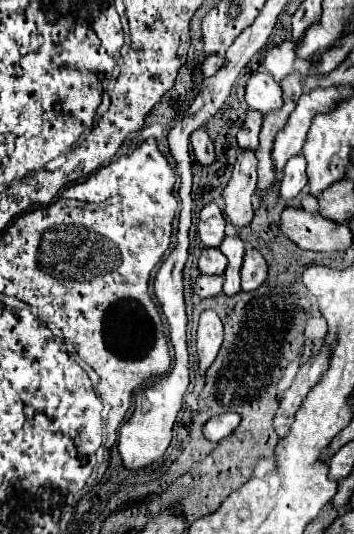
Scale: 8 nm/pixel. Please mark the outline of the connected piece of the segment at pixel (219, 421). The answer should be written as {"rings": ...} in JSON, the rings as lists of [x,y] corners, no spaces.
{"rings":[[[220,414],[220,416],[214,416],[210,418],[206,424],[204,424],[204,436],[210,440],[210,442],[220,442],[224,438],[228,438],[230,434],[234,434],[234,430],[238,428],[242,416],[240,414]]]}

